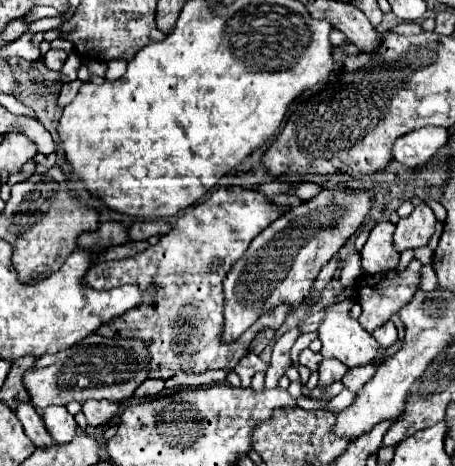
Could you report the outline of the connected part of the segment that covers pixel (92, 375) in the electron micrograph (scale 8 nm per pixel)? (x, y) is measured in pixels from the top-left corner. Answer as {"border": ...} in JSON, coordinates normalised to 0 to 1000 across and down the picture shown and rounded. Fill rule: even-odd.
{"border":[[[200,717],[169,742],[130,760],[90,764],[68,794],[55,798],[55,833],[68,845],[68,867],[90,880],[112,867],[143,871],[156,858],[182,863],[196,854],[231,854],[240,863],[270,863],[327,807],[327,747],[305,725],[231,725]]]}

